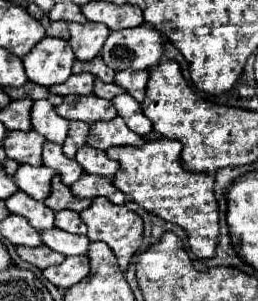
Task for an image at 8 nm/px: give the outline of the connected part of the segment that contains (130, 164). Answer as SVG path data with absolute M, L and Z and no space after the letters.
M153 139L143 147L111 147L107 149L107 157L119 161L119 171L113 177L117 189L131 197L145 211L161 217L163 221L175 223L185 229L191 251L199 259L209 259L215 255L217 239L219 239L219 217L217 217L217 201L213 195L215 179L207 173L189 173L179 163L181 143L169 139Z

